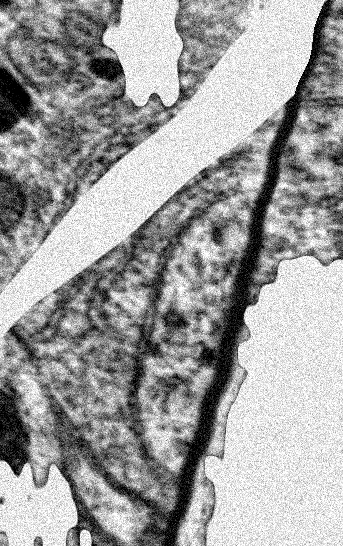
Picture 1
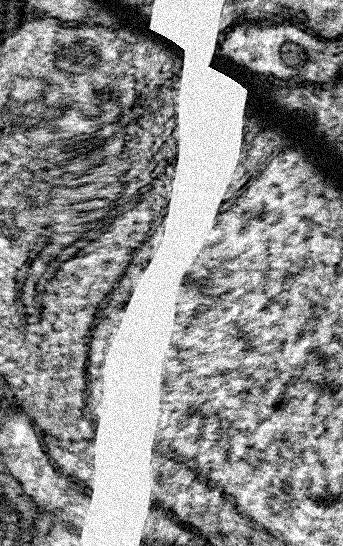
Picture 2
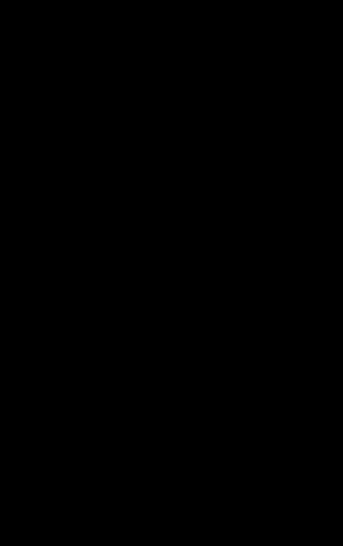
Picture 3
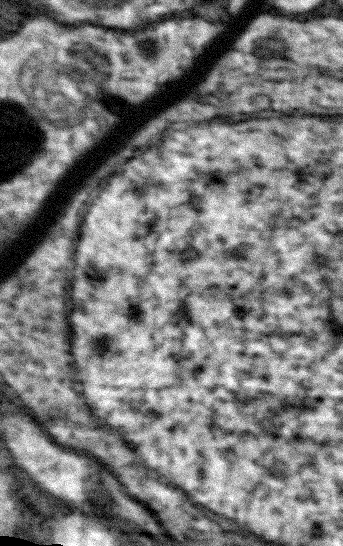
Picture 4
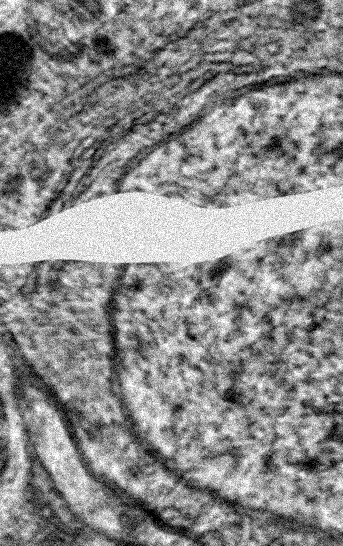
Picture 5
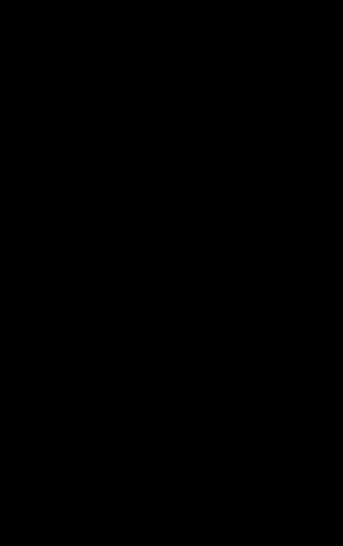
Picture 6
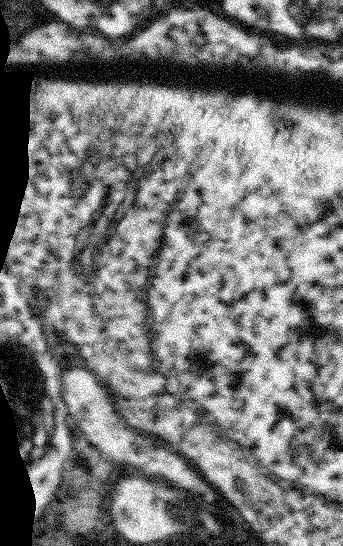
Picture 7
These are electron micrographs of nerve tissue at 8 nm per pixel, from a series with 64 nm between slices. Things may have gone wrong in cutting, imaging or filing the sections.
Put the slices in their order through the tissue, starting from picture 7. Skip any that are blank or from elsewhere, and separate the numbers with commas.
7, 2, 5, 4, 1

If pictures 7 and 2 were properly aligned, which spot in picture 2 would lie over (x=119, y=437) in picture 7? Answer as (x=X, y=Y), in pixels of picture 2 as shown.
(x=44, y=475)

